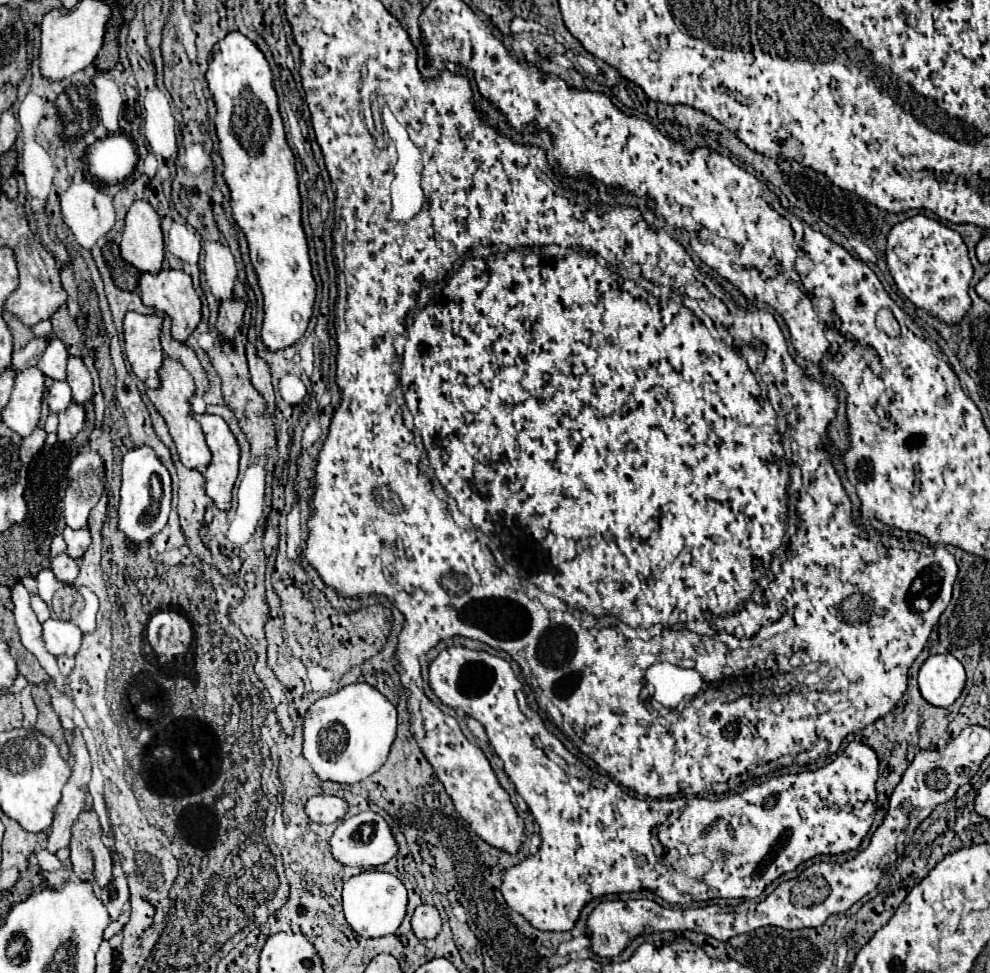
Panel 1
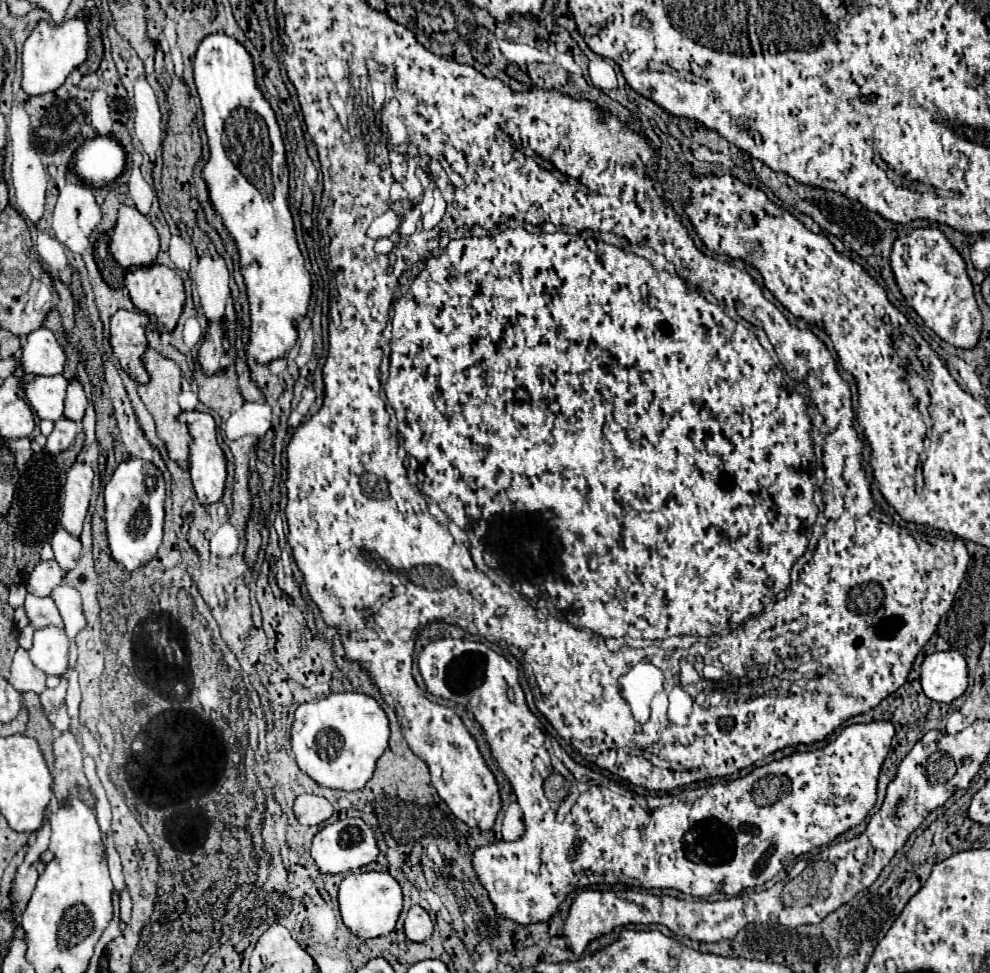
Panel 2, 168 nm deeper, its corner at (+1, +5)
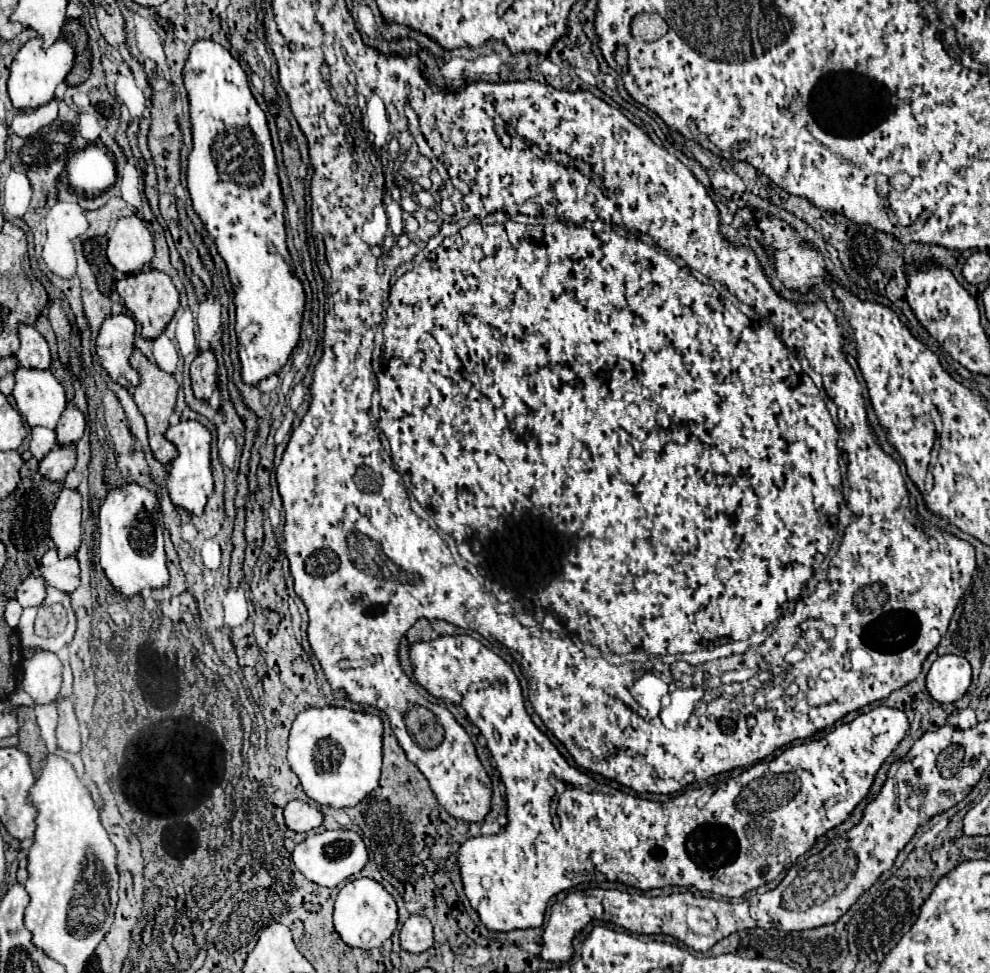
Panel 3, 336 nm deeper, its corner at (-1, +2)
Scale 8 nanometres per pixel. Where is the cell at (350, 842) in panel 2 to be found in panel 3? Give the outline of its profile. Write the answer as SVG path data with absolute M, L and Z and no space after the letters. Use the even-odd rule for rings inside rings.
M324 830L320 834L308 836L304 842L300 842L292 854L296 868L312 882L320 886L334 888L342 882L346 882L350 876L358 874L368 864L368 848L364 840L354 830Z

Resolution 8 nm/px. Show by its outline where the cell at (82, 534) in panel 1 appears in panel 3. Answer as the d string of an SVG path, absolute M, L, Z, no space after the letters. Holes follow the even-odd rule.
M50 548L40 560L40 572L48 580L50 586L62 592L74 592L80 584L80 568L76 556L60 558L56 548Z

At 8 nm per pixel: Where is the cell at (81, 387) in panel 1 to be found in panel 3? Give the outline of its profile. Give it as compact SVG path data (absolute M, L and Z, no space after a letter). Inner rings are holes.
M68 402L66 410L60 416L60 422L56 426L56 436L58 444L76 444L86 428L86 418L84 414L76 408L74 402Z

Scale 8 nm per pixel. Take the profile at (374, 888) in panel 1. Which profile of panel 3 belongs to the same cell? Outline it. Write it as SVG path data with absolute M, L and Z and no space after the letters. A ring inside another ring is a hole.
M358 878L358 880L348 882L338 892L338 898L334 904L334 928L348 946L364 948L364 950L376 948L394 934L396 926L398 926L396 900L376 880Z

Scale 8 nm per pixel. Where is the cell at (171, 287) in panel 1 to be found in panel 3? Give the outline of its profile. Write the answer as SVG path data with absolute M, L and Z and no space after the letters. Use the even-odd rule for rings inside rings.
M142 270L136 274L130 274L116 282L116 292L124 298L128 310L134 314L134 318L142 324L142 336L144 338L158 338L168 322L174 318L174 312L180 306L180 292L172 284L170 276L160 270Z

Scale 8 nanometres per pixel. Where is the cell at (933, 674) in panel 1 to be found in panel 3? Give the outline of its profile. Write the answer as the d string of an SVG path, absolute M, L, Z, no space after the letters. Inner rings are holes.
M954 654L938 656L928 670L926 688L928 694L940 704L956 702L966 694L970 686L970 678L972 678L972 670L966 658Z

